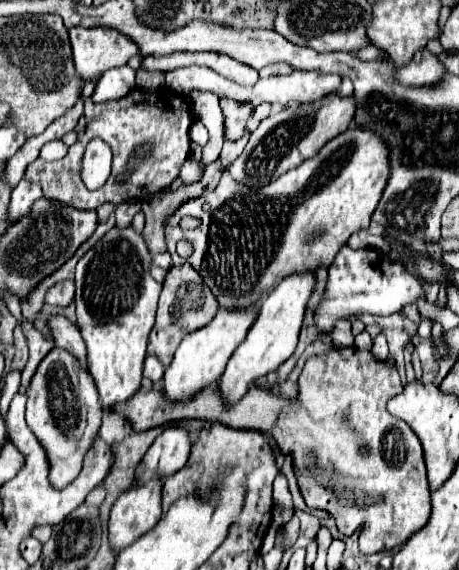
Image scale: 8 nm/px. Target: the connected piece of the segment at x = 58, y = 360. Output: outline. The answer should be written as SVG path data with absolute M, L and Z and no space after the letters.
M54 346L36 368L26 394L26 422L36 434L38 442L46 446L50 484L56 490L62 490L80 474L84 456L92 448L102 424L102 406L98 402L94 380L74 354Z

